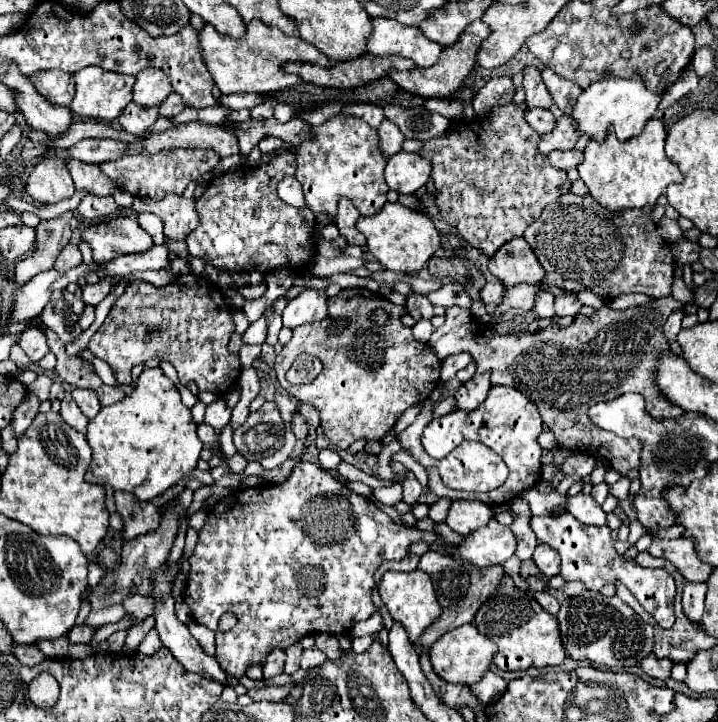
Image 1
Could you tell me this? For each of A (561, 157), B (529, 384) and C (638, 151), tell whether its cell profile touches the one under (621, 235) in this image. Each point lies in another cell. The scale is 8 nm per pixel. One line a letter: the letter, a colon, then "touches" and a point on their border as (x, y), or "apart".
A: apart
B: touches (661, 297)
C: touches (612, 211)

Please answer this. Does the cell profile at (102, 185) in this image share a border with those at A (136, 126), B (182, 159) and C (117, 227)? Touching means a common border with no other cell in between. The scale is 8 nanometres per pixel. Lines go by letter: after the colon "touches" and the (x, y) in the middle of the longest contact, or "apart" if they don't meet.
A: apart
B: touches (107, 176)
C: apart

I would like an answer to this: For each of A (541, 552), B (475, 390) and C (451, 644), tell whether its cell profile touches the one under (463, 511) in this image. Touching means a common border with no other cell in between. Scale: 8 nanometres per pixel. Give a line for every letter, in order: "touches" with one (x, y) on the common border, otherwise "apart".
A: apart
B: apart
C: apart

